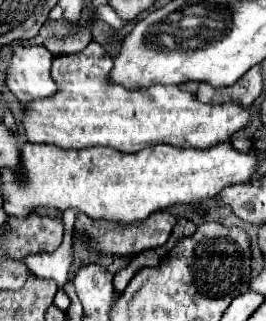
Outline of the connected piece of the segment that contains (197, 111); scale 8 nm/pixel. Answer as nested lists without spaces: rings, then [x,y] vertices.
[[[91,41],[83,51],[73,55],[63,55],[53,59],[51,77],[57,83],[57,93],[45,99],[31,101],[23,115],[21,125],[27,135],[29,143],[53,143],[57,147],[69,149],[85,149],[85,147],[113,147],[123,153],[137,153],[151,145],[173,145],[179,149],[209,149],[219,143],[225,143],[235,131],[245,127],[249,123],[249,109],[243,109],[235,103],[223,103],[223,105],[201,105],[195,101],[193,93],[187,93],[179,87],[171,85],[155,85],[151,89],[145,89],[143,93],[131,93],[123,89],[121,85],[109,85],[107,83],[109,73],[109,53],[97,43]]]

